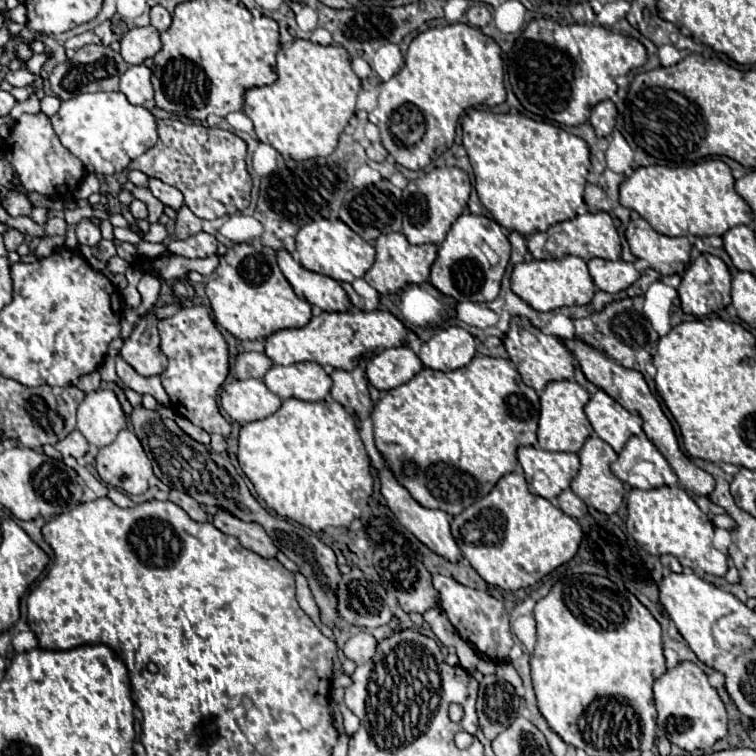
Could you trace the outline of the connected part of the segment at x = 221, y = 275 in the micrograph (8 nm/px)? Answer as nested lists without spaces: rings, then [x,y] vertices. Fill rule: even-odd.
[[[238,243],[220,255],[220,265],[206,281],[206,295],[216,323],[238,341],[256,341],[282,329],[298,329],[312,317],[312,305],[294,293],[278,267],[276,253],[268,247],[256,251],[250,243]]]

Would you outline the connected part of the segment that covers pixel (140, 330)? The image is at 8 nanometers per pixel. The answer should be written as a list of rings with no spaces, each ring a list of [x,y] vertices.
[[[148,311],[134,327],[132,335],[124,341],[120,355],[122,359],[134,367],[134,371],[142,377],[154,377],[160,375],[168,361],[166,355],[158,349],[160,337],[156,331],[156,313]]]

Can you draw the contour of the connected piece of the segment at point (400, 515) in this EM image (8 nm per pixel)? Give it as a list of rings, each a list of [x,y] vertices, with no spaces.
[[[384,465],[382,469],[378,469],[378,477],[380,477],[380,491],[386,499],[386,505],[390,507],[390,511],[396,515],[396,519],[418,539],[422,541],[428,549],[432,549],[434,553],[450,559],[450,561],[458,561],[460,559],[460,549],[456,547],[456,541],[450,533],[450,523],[448,523],[448,515],[444,511],[434,511],[434,509],[426,509],[422,507],[410,493],[406,487],[402,487],[396,477],[392,475],[390,467]]]

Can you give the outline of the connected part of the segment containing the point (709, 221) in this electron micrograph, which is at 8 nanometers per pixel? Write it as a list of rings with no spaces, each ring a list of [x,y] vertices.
[[[706,159],[692,167],[638,167],[620,185],[620,203],[638,211],[658,233],[668,237],[722,237],[736,225],[752,225],[748,203],[736,193],[730,167],[720,159]]]

